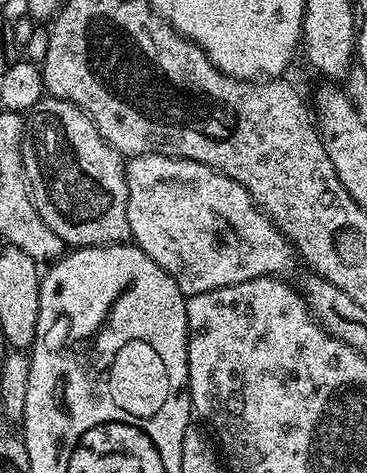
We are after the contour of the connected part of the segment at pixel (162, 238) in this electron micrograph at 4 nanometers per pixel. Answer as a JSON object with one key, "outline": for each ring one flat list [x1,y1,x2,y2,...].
{"outline":[[144,153,127,162,124,174,128,184,126,215,131,240,174,278,184,294,214,291,255,277,284,275,280,273,291,267,294,250,288,238,258,208,252,196,224,173,197,161]]}

